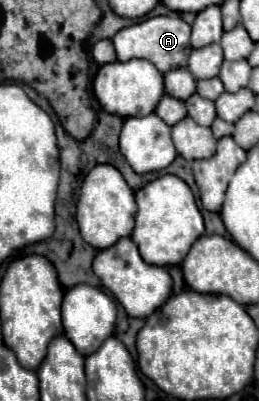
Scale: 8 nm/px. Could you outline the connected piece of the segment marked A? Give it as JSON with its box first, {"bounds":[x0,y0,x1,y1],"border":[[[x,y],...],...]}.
{"bounds":[113,16,193,74],"border":[[[155,16],[155,18],[147,18],[143,22],[137,22],[133,26],[119,30],[113,38],[113,44],[115,44],[115,50],[117,50],[119,62],[143,58],[143,60],[153,62],[157,66],[157,70],[161,74],[165,74],[165,72],[169,72],[177,66],[185,66],[185,62],[189,60],[189,54],[193,50],[191,44],[189,44],[189,36],[191,36],[191,26],[185,24],[181,18]]]}

